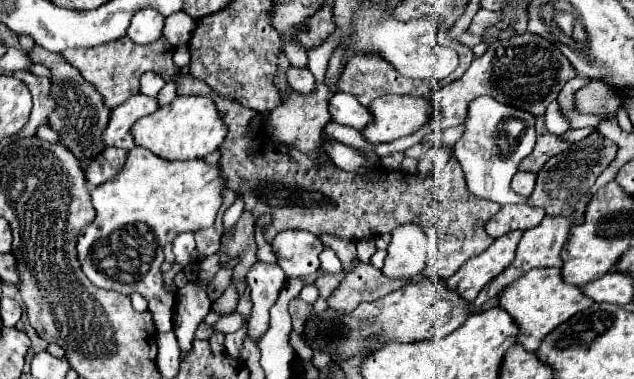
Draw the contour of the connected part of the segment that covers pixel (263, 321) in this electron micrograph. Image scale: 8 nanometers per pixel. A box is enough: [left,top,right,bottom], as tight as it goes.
[245,262,287,340]

